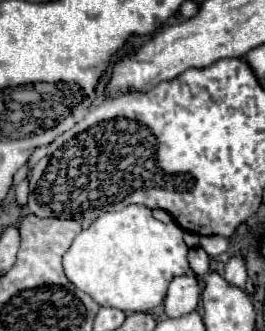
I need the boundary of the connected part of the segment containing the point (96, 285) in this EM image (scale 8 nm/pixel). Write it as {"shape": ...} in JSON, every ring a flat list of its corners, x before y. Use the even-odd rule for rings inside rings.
{"shape":[[128,205,122,211,100,215,88,229,84,229,80,235,76,235,74,243,70,245,68,253,64,255,64,271,66,271,66,277,80,291,88,293,98,305,116,307,128,315,128,313,148,311,148,309,158,307,166,297,170,281,178,275,192,273,186,253,188,253,188,247,182,241,182,229,174,221,162,223,162,221,154,219,154,215,148,207]]}

